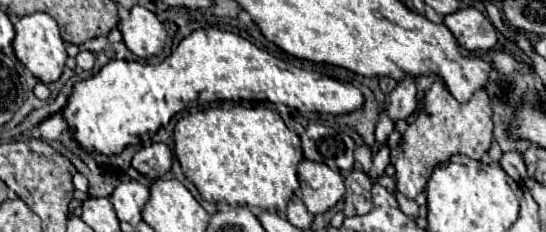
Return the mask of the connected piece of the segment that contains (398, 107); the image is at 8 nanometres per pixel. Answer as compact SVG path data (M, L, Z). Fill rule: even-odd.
M404 75L402 81L398 81L396 89L388 95L388 113L392 121L408 119L416 109L416 79L414 75Z

